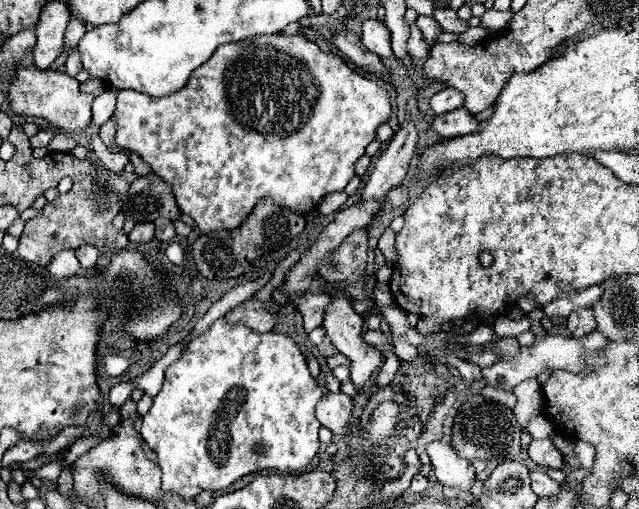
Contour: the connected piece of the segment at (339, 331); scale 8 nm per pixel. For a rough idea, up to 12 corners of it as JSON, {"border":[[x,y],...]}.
{"border":[[344,291],[332,293],[324,329],[350,359],[350,381],[364,393],[380,351],[362,339],[364,317]]}

